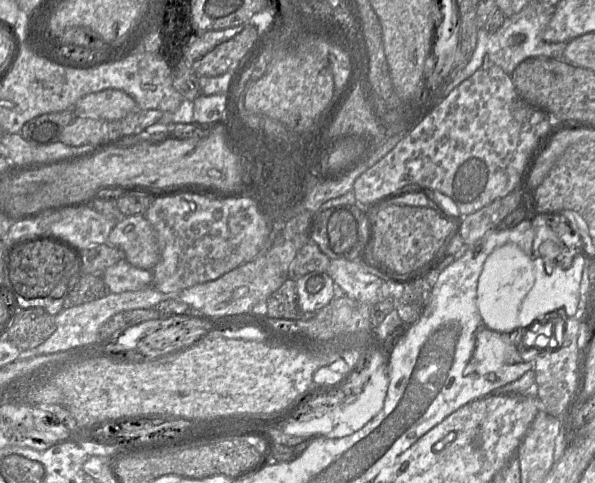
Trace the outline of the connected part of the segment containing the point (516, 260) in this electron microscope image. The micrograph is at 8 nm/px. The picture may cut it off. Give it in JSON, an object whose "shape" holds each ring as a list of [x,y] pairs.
{"shape":[[[507,243],[501,247],[496,248],[485,260],[481,275],[478,280],[477,285],[477,306],[479,309],[479,313],[485,325],[496,332],[502,333],[511,333],[518,328],[518,313],[521,306],[521,303],[530,289],[533,287],[535,282],[535,275],[534,275],[534,264],[533,264],[533,246],[532,246],[532,254],[525,253],[520,247],[513,243]]]}

